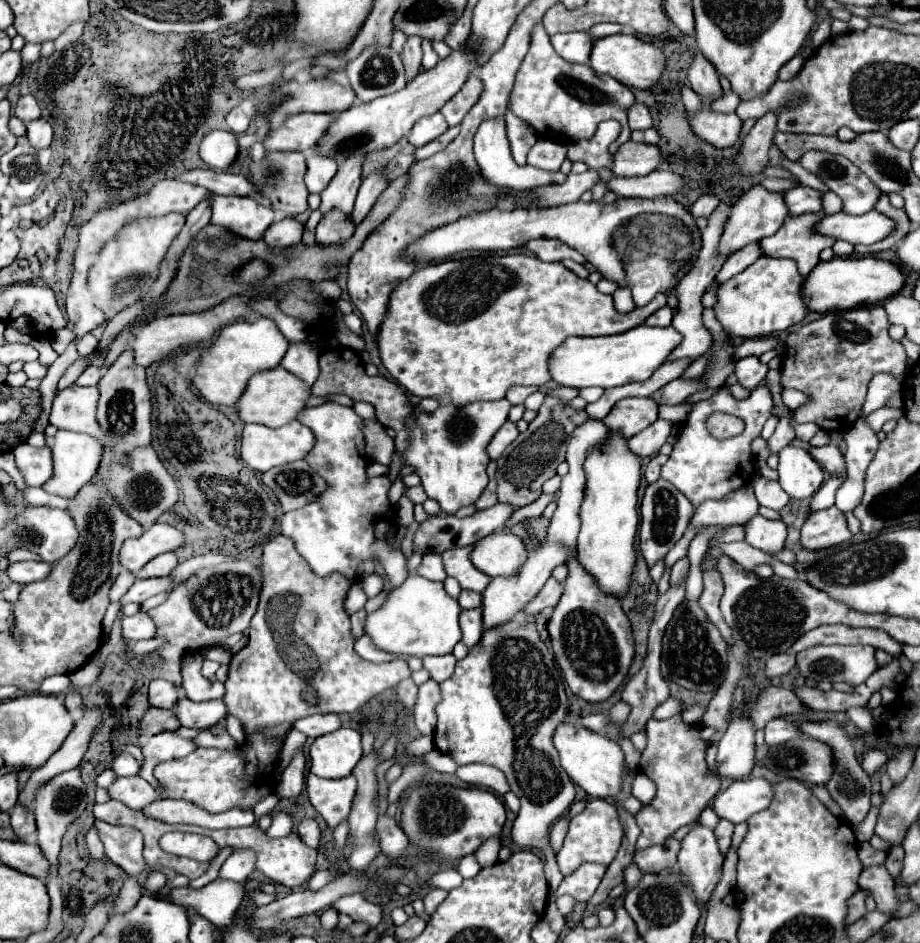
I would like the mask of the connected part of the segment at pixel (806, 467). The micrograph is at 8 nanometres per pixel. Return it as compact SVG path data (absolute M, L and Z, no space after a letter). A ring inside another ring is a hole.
M786 446L780 454L780 464L778 464L778 474L780 474L780 486L790 498L794 500L804 500L810 498L820 484L824 482L824 472L822 468L808 456L806 450Z

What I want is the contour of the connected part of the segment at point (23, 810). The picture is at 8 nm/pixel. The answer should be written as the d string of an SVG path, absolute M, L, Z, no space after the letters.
M16 804L10 812L12 818L12 828L14 832L20 836L20 840L30 840L36 832L36 820L34 820L34 812L22 804Z

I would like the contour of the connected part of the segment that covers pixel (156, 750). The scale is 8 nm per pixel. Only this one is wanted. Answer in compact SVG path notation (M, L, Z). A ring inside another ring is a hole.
M162 732L162 734L156 734L148 740L148 744L142 748L142 754L144 754L144 764L140 766L140 776L144 780L148 780L150 784L154 784L154 768L164 762L164 760L176 760L176 758L184 758L188 756L190 752L194 752L196 746L192 740L186 740L186 738L180 738L176 736L174 732Z

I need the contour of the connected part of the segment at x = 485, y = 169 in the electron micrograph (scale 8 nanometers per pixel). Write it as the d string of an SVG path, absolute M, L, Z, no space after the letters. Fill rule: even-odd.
M498 116L498 118L492 118L492 120L484 120L480 124L480 128L478 128L476 136L474 136L474 154L476 154L476 160L478 160L482 176L488 178L488 182L492 182L495 186L524 190L534 188L534 186L546 186L552 180L556 180L558 184L566 180L566 176L562 172L556 172L556 174L550 176L550 172L532 168L532 166L518 166L514 162L512 152L510 152L510 144L508 144L508 138L506 138L504 116Z

